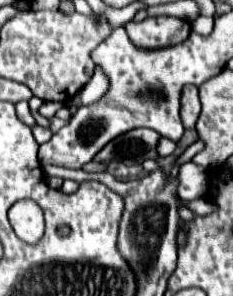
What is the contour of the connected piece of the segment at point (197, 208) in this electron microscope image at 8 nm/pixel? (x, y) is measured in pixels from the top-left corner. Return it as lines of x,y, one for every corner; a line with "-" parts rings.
193,201
191,205
187,205
191,211
195,211
195,215
209,215
217,210
216,205
211,201

